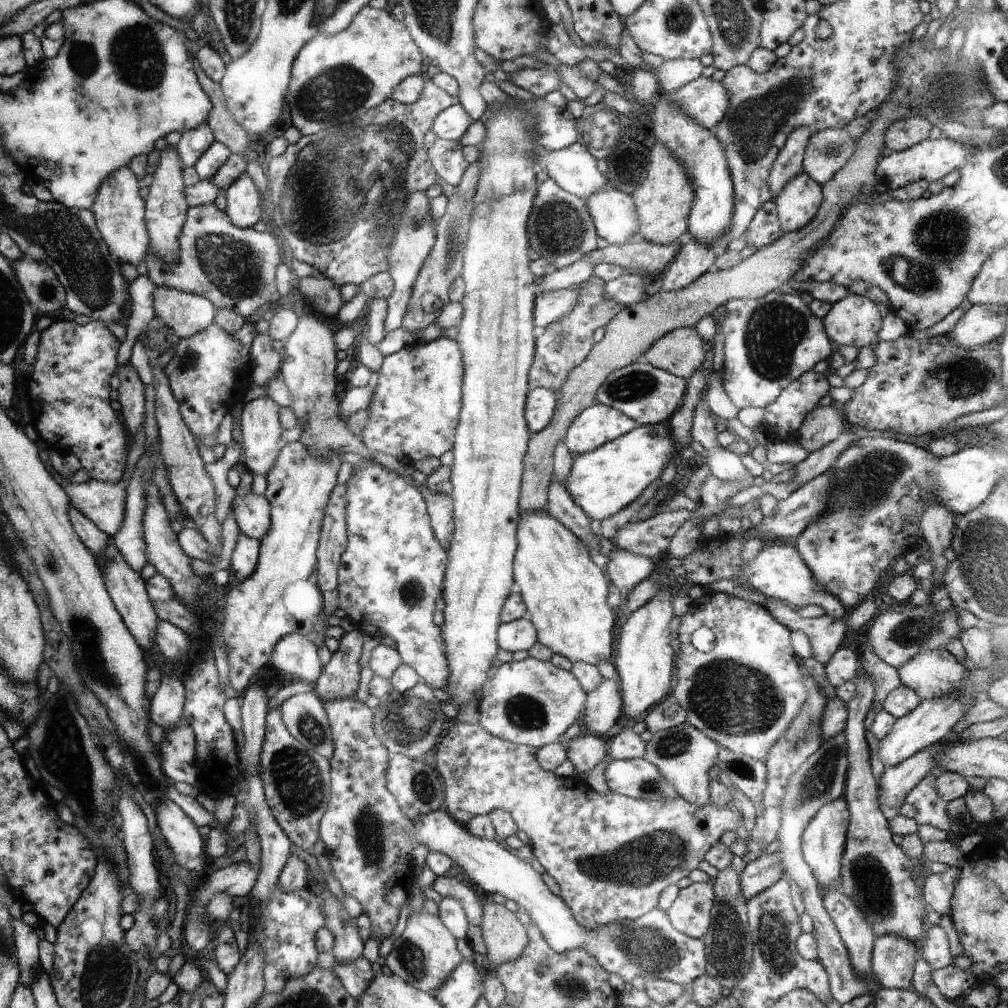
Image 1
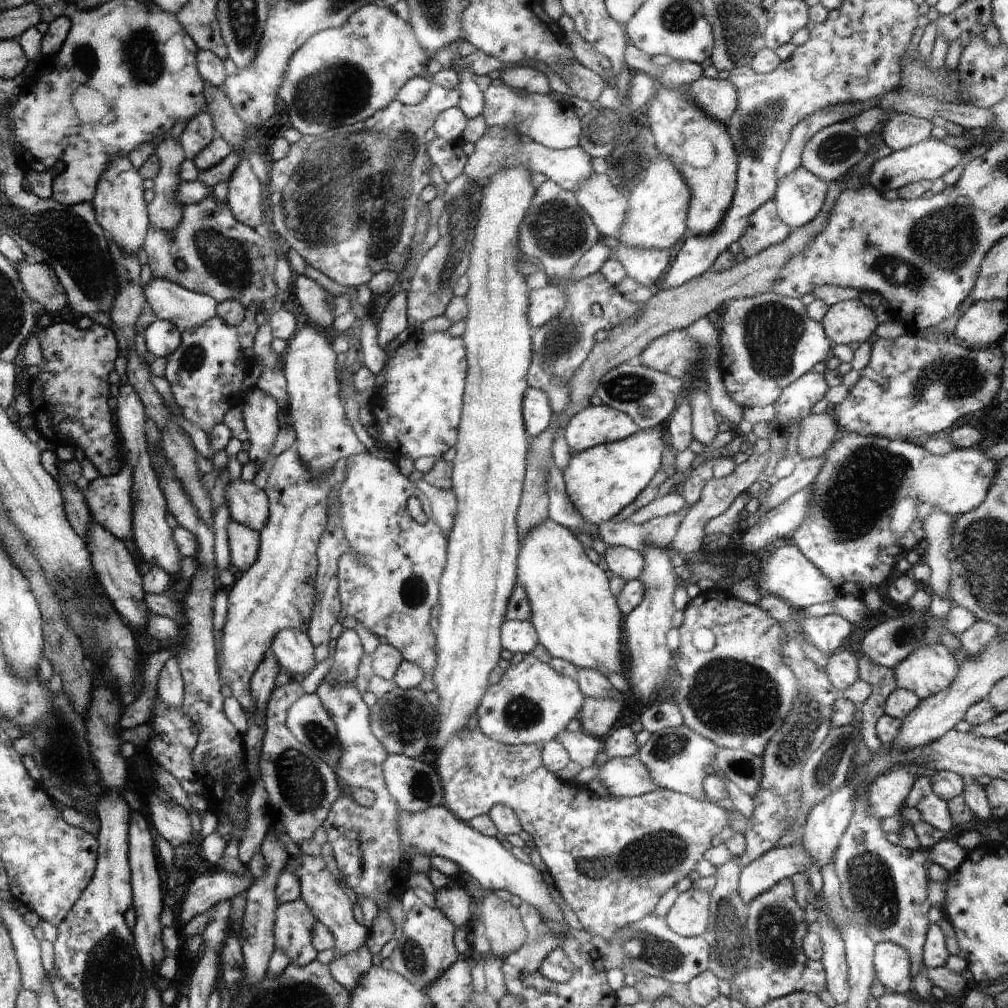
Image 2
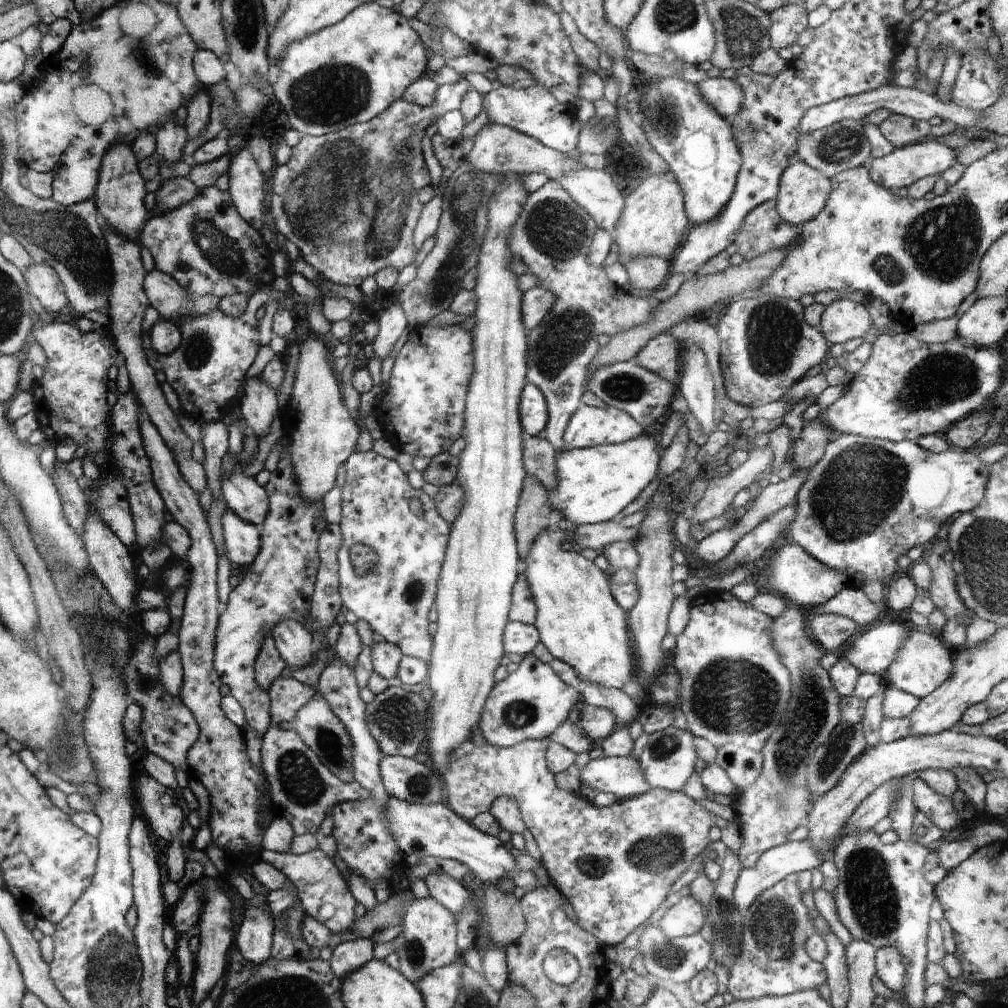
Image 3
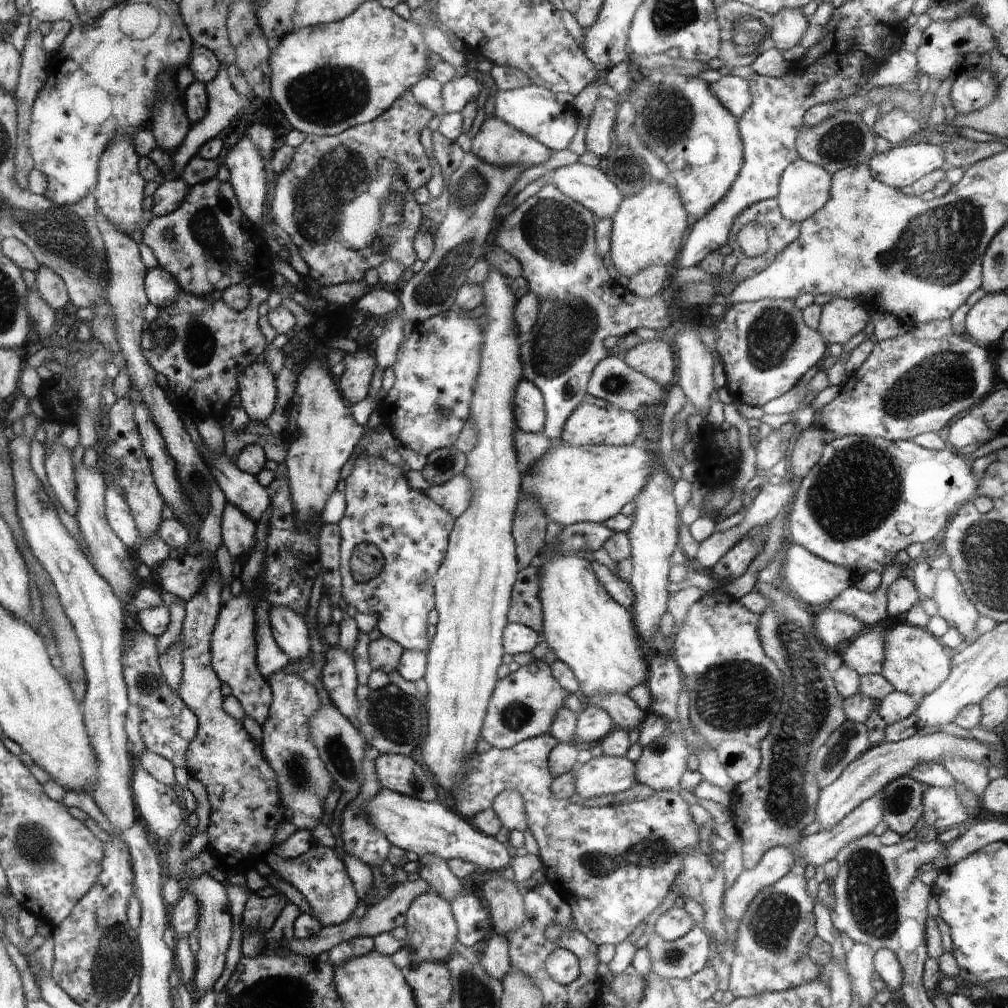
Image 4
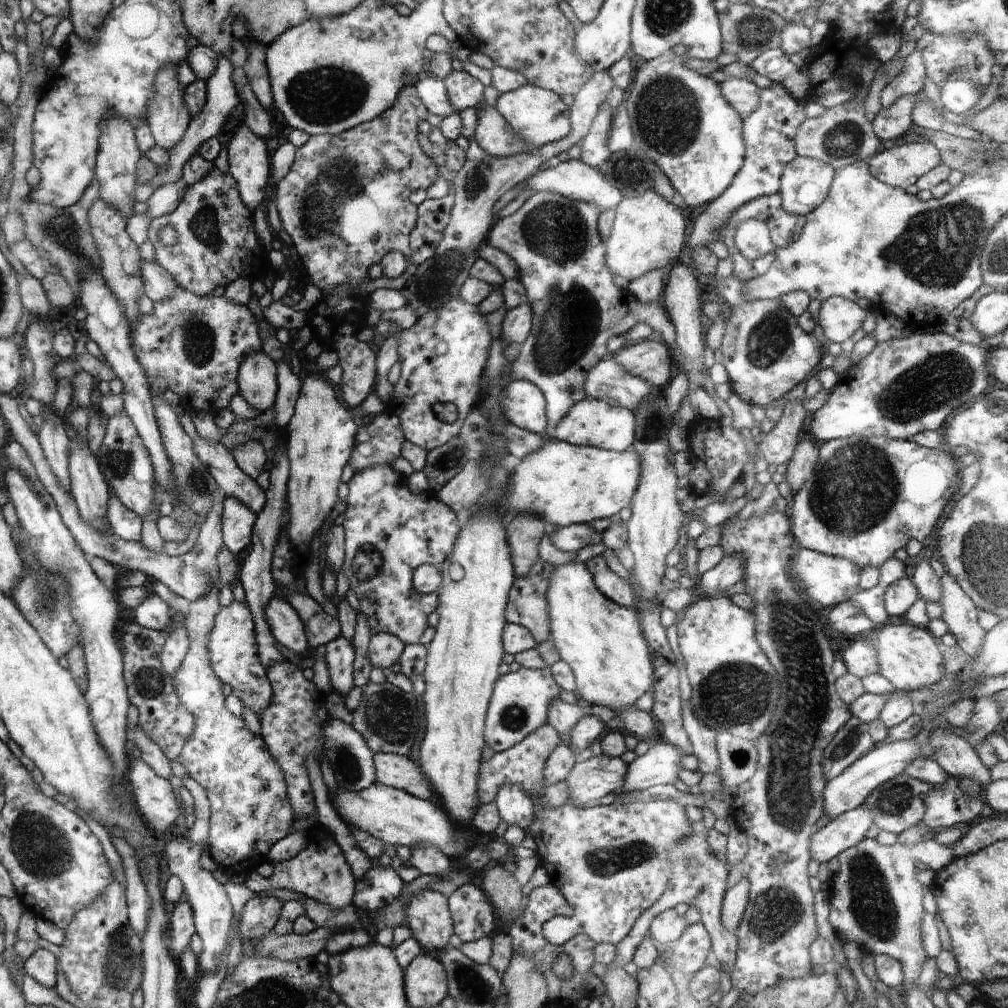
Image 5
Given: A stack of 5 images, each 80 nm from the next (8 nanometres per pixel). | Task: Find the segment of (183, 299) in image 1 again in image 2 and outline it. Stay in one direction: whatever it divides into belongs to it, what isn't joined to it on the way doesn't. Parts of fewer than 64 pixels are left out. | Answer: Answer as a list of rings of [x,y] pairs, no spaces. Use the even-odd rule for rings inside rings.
[[[152,278],[146,284],[146,297],[155,319],[172,322],[178,331],[188,332],[217,315],[212,296],[182,288],[167,278]]]

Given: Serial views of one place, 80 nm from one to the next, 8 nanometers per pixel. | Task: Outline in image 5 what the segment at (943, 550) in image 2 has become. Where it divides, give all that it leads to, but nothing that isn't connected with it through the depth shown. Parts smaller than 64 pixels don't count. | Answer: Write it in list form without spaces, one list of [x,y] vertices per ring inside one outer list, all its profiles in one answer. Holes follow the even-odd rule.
[[[947,573],[937,579],[937,594],[942,608],[941,619],[956,638],[956,646],[967,655],[976,656],[985,631],[978,623],[978,610],[974,602]]]

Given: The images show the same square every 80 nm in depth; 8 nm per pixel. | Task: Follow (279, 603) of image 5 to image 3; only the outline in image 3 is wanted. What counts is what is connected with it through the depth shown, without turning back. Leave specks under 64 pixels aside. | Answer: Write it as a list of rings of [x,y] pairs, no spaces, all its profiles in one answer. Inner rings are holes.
[[[282,620],[272,628],[272,639],[280,658],[294,669],[310,665],[315,658],[312,633],[296,620]]]

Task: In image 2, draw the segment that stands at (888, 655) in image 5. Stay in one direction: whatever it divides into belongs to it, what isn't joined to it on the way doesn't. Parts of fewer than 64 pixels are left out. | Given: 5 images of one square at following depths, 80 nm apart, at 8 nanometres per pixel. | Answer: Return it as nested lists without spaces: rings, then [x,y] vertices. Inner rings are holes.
[[[942,643],[940,644],[924,644],[918,646],[914,654],[911,654],[902,660],[896,668],[894,668],[894,676],[896,676],[896,687],[904,688],[904,690],[914,692],[919,700],[924,700],[942,692],[956,680],[959,670],[959,655],[951,654]]]

